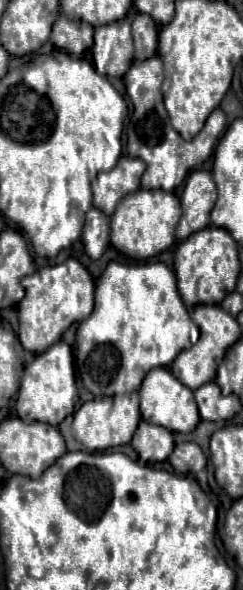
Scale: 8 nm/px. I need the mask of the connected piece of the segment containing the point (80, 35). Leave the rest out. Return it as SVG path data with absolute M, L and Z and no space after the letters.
M58 16L50 34L50 42L68 54L82 55L92 47L93 35L94 28L90 24Z

